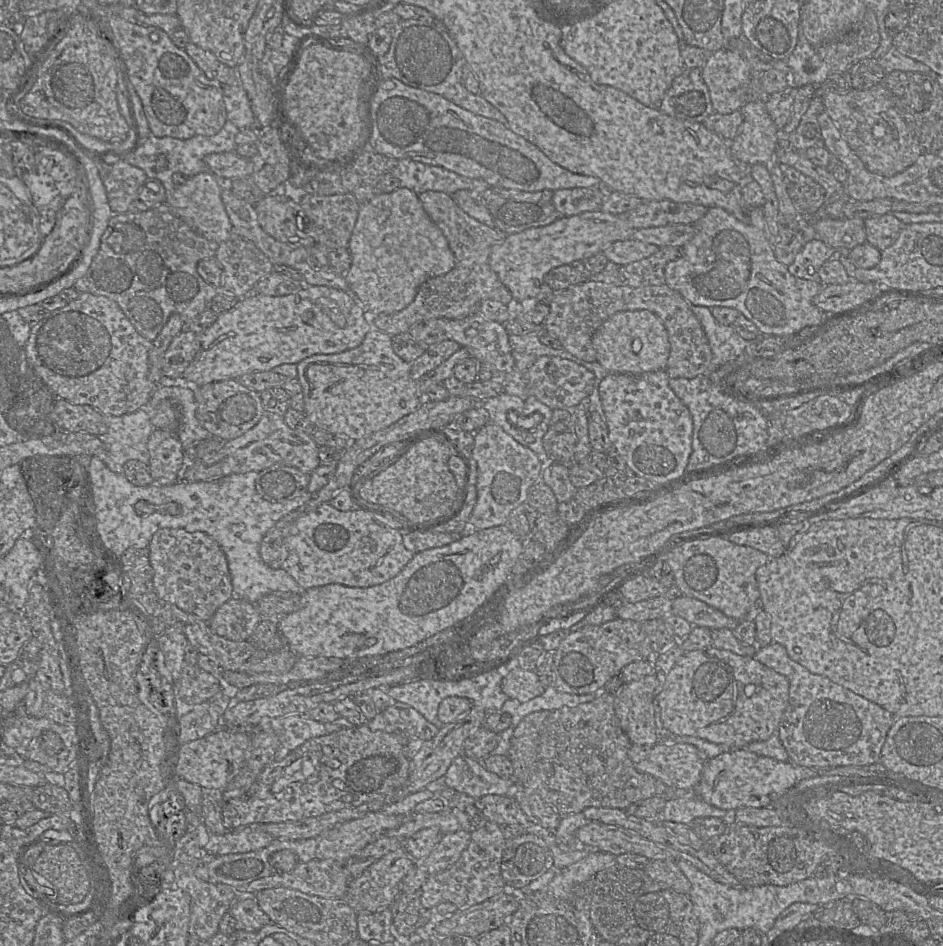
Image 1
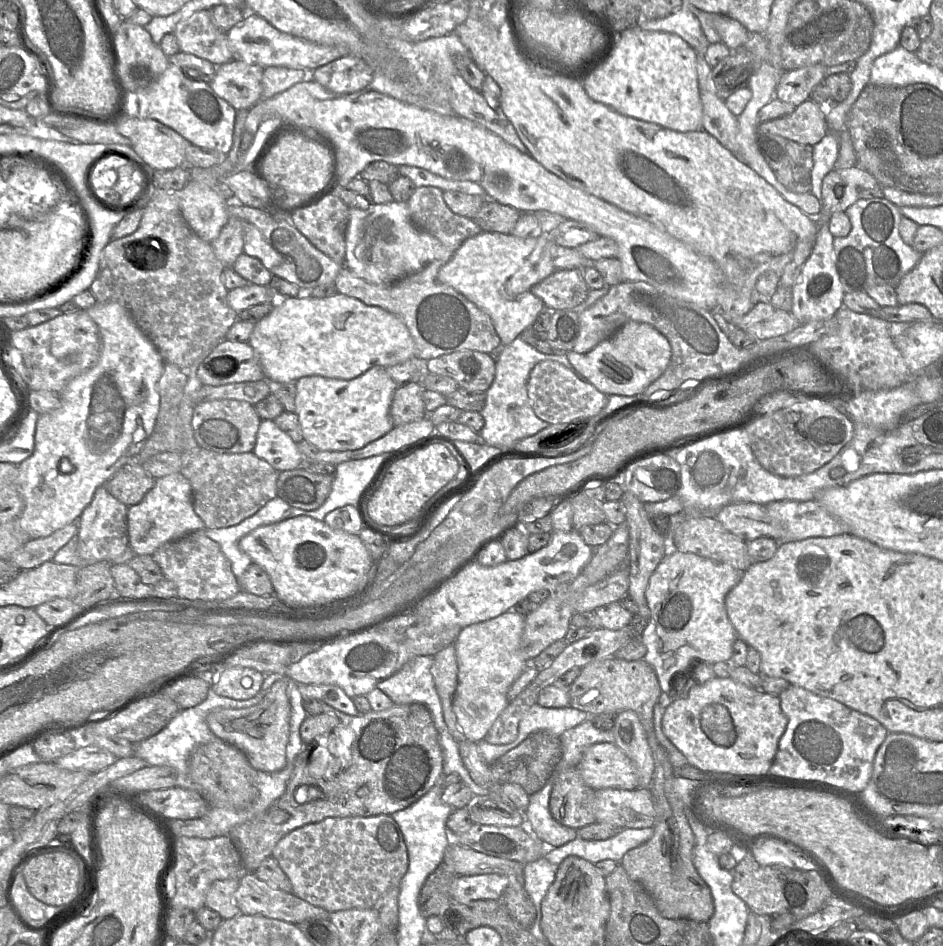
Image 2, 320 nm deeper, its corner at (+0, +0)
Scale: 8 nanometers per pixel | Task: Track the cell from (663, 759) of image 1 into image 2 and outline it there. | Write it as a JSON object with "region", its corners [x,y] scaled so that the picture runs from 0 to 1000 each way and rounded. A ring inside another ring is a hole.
{"region":[[[637,784],[625,789],[612,812],[618,827],[630,835],[677,833],[673,810],[651,785]]]}

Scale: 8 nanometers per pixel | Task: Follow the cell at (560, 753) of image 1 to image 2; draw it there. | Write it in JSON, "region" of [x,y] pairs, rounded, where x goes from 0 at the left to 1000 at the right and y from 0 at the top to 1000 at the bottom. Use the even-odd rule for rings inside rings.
{"region":[[[612,810],[594,816],[582,846],[585,864],[594,871],[615,876],[632,868],[629,857],[631,835],[622,831]]]}

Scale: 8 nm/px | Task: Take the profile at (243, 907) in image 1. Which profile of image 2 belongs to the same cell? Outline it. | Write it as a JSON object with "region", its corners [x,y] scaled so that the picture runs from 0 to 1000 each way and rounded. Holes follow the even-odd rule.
{"region":[[[251,929],[227,931],[220,943],[217,959],[229,963],[236,973],[258,967],[248,952],[252,938]]]}

